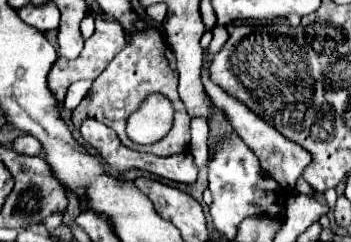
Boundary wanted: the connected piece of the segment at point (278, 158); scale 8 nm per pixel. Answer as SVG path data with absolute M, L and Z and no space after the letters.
M208 77L202 79L208 95L212 97L214 105L224 113L224 117L228 119L228 123L232 125L232 129L236 131L236 135L252 149L252 153L258 157L260 167L272 177L276 179L284 191L292 191L296 179L300 177L300 173L304 171L304 167L308 165L308 161L312 159L312 155L308 151L304 151L300 145L296 145L294 141L288 141L280 131L276 131L272 125L268 125L264 119L260 119L254 111L250 111L242 101L236 103L236 97L224 93L218 85L214 85Z

